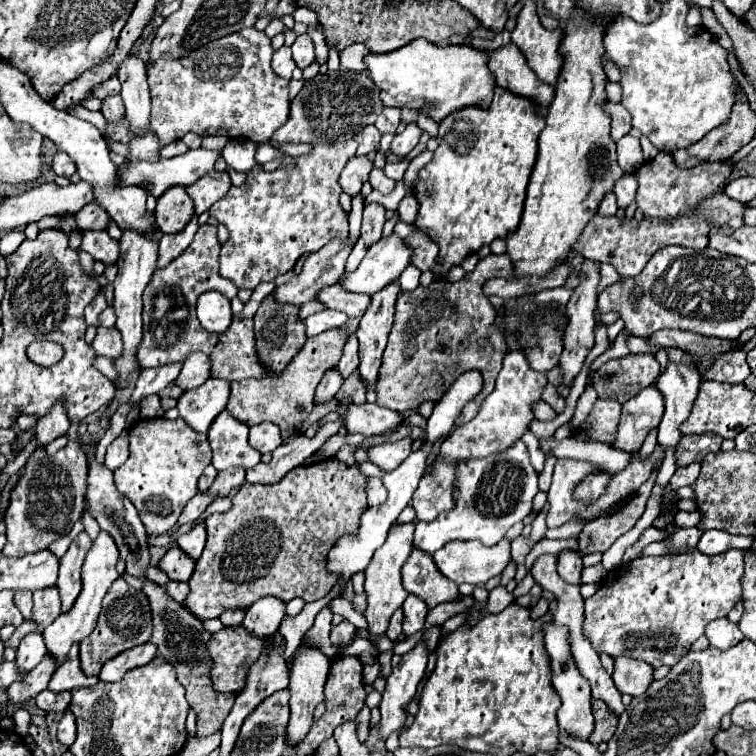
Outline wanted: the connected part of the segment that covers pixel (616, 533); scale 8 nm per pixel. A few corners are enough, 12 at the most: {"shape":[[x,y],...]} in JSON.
{"shape":[[657,471],[611,517],[589,521],[583,553],[603,553],[643,515]]}

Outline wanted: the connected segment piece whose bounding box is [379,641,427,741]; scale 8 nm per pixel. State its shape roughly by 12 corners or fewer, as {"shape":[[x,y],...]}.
{"shape":[[419,641],[393,667],[383,691],[379,739],[407,721],[427,667]]}

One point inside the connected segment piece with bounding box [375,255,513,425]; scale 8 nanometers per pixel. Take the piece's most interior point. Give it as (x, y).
(440, 331)

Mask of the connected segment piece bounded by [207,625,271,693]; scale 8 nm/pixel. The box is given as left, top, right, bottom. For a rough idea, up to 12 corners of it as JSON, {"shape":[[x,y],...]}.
{"shape":[[243,625],[213,633],[213,687],[239,691],[271,637]]}

